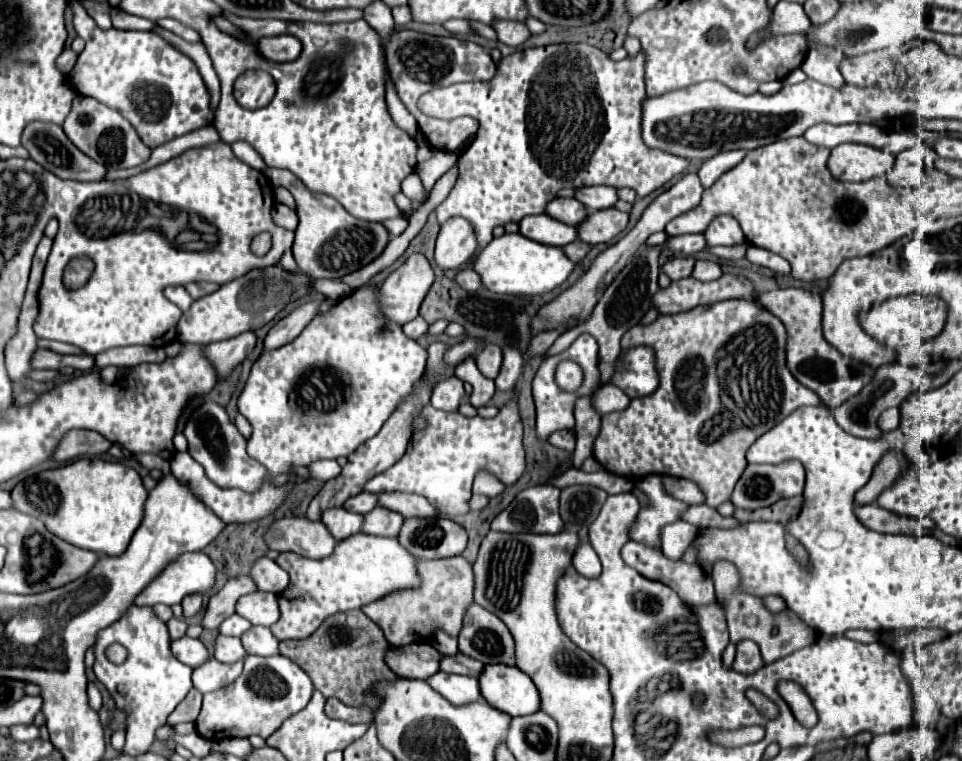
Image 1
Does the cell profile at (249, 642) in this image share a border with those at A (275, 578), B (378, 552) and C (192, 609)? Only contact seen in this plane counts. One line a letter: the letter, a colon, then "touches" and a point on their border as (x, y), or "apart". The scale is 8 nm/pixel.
A: apart
B: touches (274, 634)
C: apart

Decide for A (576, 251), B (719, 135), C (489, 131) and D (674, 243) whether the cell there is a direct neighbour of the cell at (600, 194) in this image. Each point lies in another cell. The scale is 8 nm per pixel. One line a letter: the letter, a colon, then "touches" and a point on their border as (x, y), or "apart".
A: apart
B: apart
C: touches (597, 185)
D: apart

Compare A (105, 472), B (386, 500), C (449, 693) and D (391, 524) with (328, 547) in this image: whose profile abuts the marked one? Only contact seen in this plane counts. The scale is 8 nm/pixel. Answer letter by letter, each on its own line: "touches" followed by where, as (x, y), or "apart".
A: apart
B: apart
C: apart
D: apart

